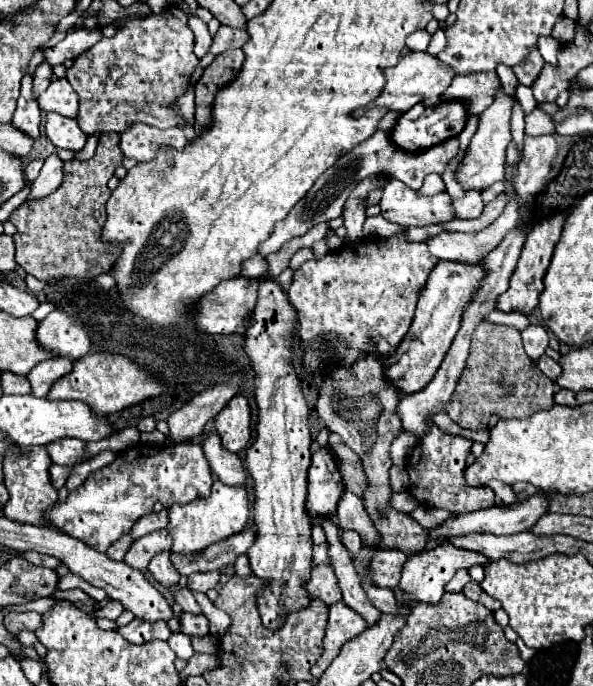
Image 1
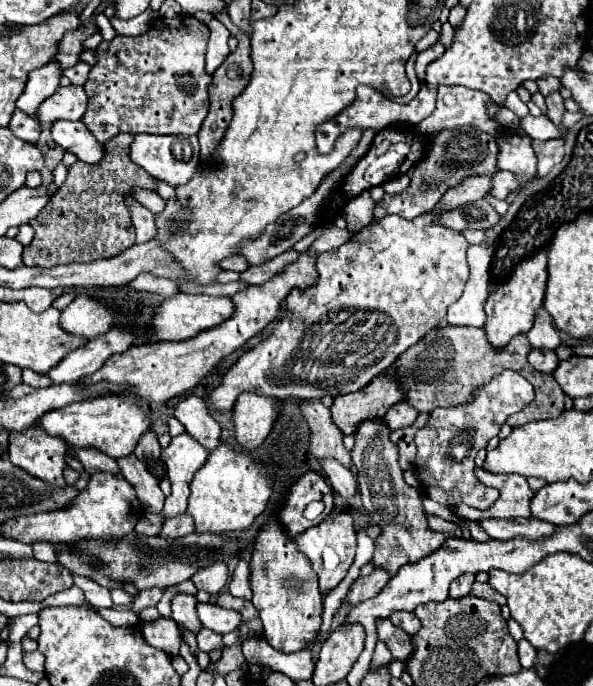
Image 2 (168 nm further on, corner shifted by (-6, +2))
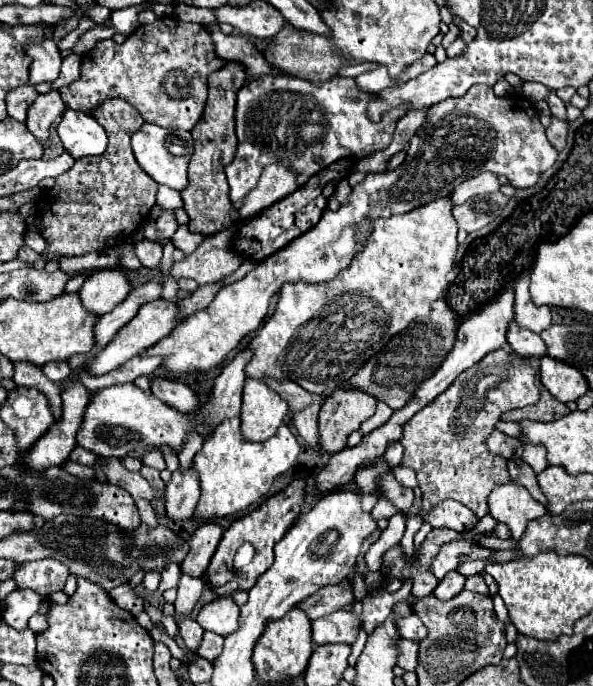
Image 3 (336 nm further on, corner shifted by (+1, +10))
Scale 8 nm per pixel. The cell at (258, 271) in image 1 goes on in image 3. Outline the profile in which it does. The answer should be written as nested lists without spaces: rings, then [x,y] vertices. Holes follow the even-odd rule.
[[[180,225],[178,231],[174,233],[172,241],[174,241],[174,247],[178,247],[186,255],[190,255],[192,251],[196,251],[200,241],[204,241],[204,235],[202,233],[192,233],[188,225]]]

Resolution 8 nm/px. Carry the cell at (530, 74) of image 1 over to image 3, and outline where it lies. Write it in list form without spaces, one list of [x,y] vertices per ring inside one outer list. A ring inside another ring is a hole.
[[[554,89],[548,91],[548,105],[550,105],[552,115],[556,115],[556,117],[560,117],[560,119],[566,119],[566,105],[564,105],[564,101],[556,95]]]

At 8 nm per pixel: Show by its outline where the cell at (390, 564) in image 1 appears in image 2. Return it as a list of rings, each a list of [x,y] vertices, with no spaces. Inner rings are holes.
[[[375,567],[375,571],[373,571],[371,575],[367,575],[367,577],[359,577],[359,579],[351,585],[351,589],[349,589],[347,597],[343,599],[343,603],[357,605],[357,603],[363,603],[363,601],[375,597],[375,595],[387,585],[389,579],[391,579],[389,573],[383,573],[383,569]]]

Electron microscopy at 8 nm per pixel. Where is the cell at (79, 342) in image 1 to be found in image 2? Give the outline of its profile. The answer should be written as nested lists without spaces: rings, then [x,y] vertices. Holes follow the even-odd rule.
[[[85,293],[77,295],[77,299],[61,313],[61,327],[67,333],[85,339],[95,339],[101,333],[107,333],[111,325],[113,325],[113,309]]]

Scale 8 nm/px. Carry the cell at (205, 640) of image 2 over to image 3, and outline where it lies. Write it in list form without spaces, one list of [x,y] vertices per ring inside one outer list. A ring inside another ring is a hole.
[[[204,631],[204,637],[202,637],[202,643],[198,647],[198,655],[208,659],[208,661],[214,661],[218,655],[220,655],[220,649],[224,645],[224,637],[212,633],[212,631]]]

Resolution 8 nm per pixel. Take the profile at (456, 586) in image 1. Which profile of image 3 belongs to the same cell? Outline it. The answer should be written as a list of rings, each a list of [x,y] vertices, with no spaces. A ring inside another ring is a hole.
[[[450,571],[450,573],[438,583],[438,587],[434,589],[434,595],[436,595],[438,599],[442,599],[442,601],[452,599],[454,595],[458,595],[458,593],[464,589],[464,581],[466,581],[466,577],[464,577],[462,573]]]

